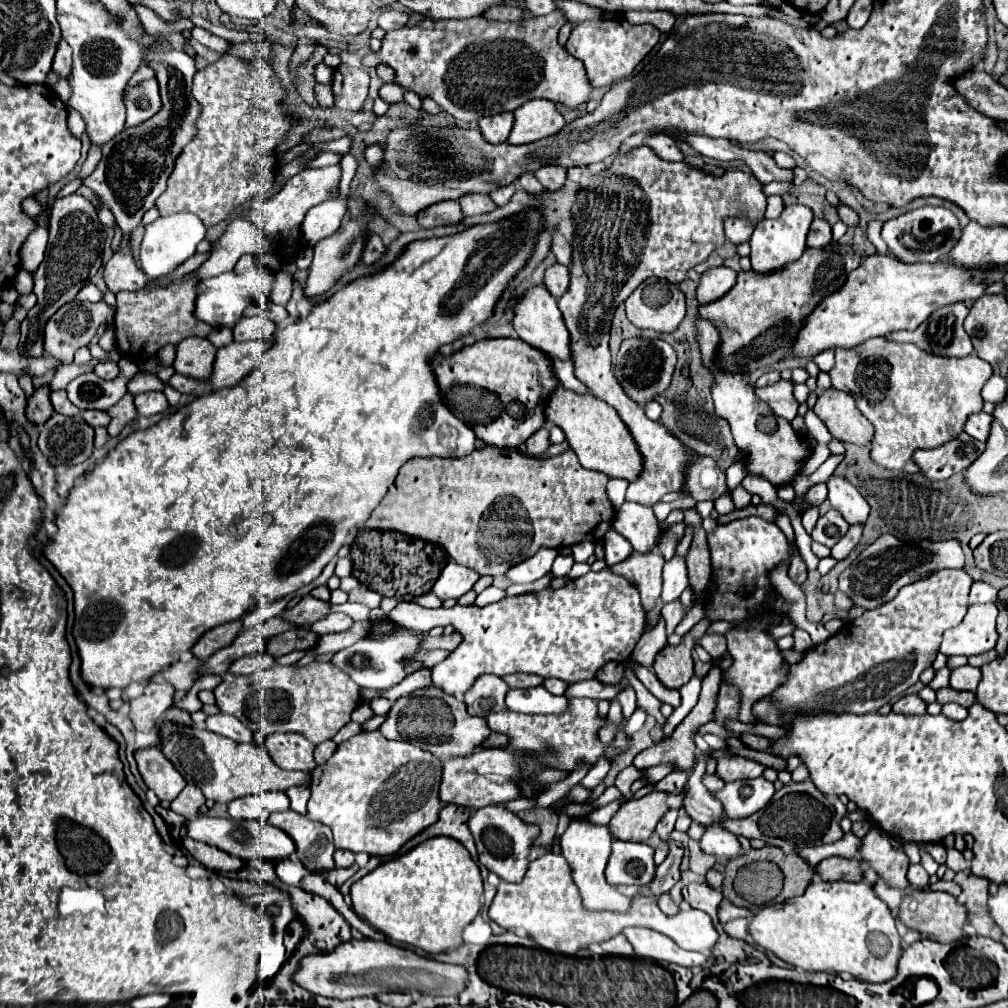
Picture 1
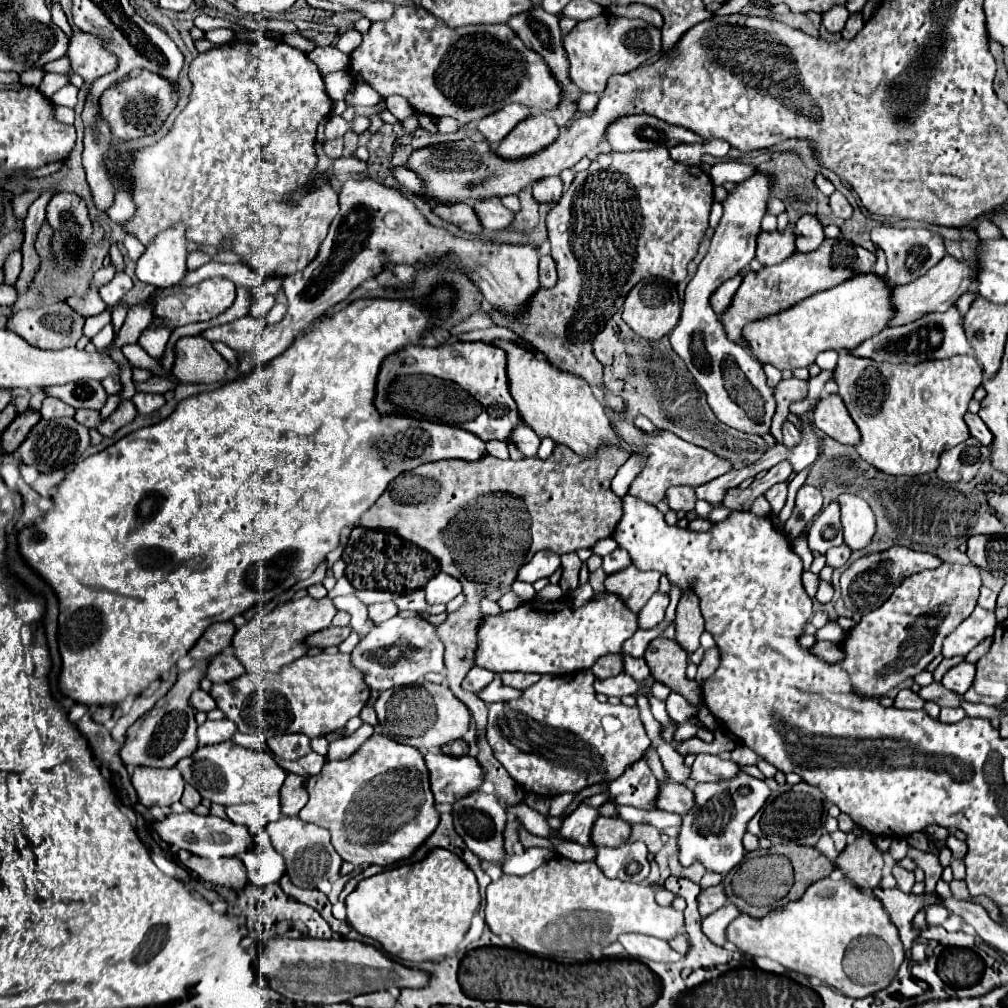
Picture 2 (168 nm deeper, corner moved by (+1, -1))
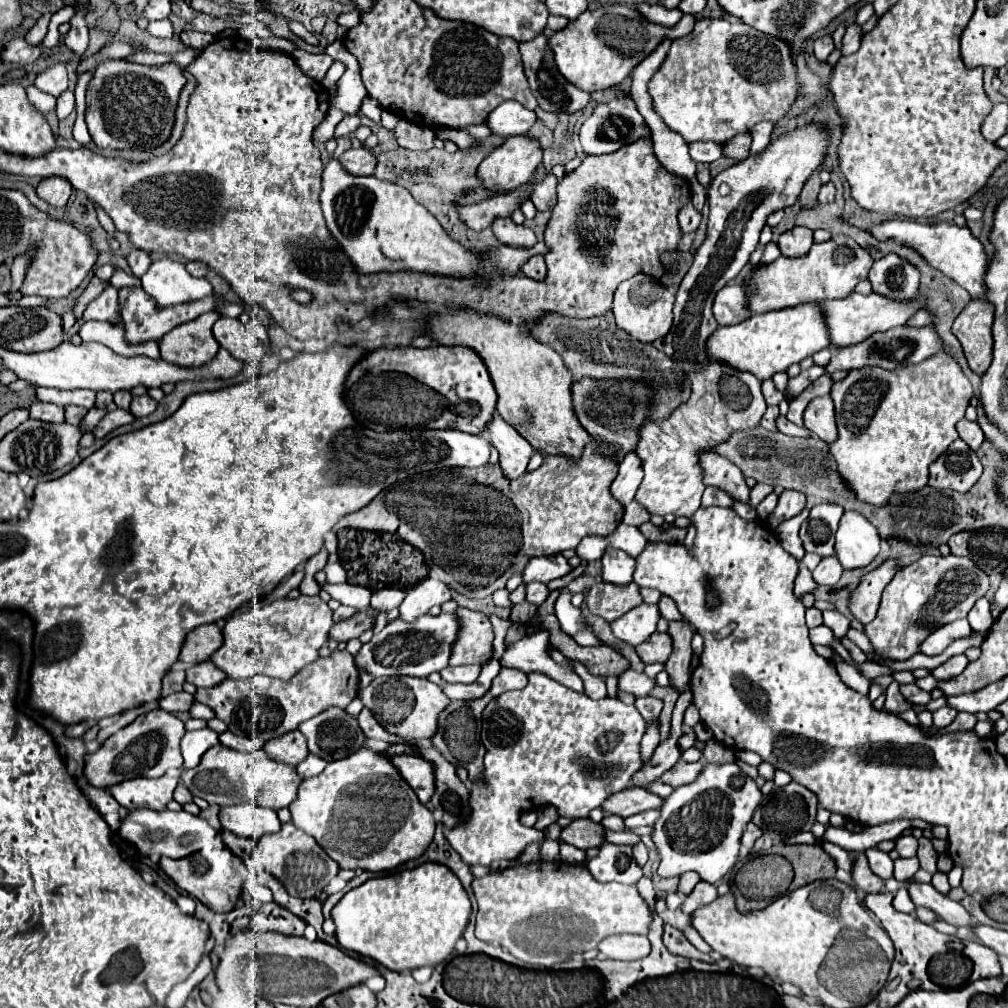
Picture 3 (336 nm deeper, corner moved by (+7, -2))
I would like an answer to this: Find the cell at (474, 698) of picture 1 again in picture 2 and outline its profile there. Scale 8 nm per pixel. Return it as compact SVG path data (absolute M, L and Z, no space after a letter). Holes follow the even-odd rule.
M473 667L463 681L463 689L477 695L479 691L483 691L483 687L487 687L487 683L491 683L491 679L495 679L495 673L481 667Z

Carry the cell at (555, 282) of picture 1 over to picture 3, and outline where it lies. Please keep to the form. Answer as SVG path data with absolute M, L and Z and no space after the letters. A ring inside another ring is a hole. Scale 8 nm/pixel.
M531 256L531 258L523 264L521 272L523 272L527 278L543 280L545 274L547 274L547 268L545 268L545 260L543 260L543 256Z

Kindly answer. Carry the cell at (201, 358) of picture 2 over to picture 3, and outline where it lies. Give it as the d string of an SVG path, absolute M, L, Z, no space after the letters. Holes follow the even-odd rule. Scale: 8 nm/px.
M209 312L173 328L159 342L161 358L187 368L207 364L219 350L219 344L211 334L211 326L217 318L215 312Z

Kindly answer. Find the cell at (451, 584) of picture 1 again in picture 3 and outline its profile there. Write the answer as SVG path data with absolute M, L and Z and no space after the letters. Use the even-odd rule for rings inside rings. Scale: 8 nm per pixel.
M425 578L405 592L405 600L399 606L399 618L413 622L419 616L427 614L431 606L441 606L447 600L451 600L449 588L441 580Z

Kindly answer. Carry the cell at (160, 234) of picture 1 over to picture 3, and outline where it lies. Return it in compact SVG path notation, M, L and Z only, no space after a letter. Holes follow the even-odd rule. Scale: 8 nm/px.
M171 258L155 260L141 276L143 290L155 298L157 306L175 306L193 302L213 294L213 286L205 278L195 278L185 270L183 262Z

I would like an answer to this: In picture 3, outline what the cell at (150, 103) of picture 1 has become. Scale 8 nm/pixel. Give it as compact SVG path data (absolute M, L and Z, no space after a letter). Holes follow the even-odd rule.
M103 60L87 86L85 122L97 148L145 150L157 148L169 140L175 124L179 92L187 84L177 64L143 66L127 60Z

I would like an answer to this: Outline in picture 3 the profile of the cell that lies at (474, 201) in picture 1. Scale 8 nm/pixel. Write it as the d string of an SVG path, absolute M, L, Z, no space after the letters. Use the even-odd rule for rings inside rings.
M497 218L491 228L499 238L499 242L503 244L519 246L519 248L531 248L531 244L537 244L533 230L527 226L517 226L511 218Z

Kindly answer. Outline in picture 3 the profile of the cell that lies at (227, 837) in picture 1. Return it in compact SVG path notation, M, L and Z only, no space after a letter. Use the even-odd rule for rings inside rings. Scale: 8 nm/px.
M137 808L127 812L125 818L121 818L121 826L117 830L119 838L129 842L137 854L141 856L167 856L167 858L183 858L191 852L197 852L203 848L203 844L211 838L215 838L219 832L213 830L207 820L193 816L185 810L171 812L171 810L149 810L149 808Z

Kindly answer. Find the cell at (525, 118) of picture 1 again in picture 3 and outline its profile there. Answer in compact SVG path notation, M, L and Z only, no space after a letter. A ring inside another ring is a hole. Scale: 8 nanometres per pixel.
M513 136L499 148L495 148L477 168L477 178L485 190L511 192L517 186L529 182L541 164L541 148L527 136Z

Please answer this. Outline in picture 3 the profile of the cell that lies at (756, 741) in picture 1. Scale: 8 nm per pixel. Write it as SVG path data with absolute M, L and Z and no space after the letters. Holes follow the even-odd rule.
M683 692L675 704L673 710L673 722L671 722L671 736L661 742L657 746L657 752L653 752L653 756L649 758L649 764L645 764L645 768L637 770L637 774L633 774L631 786L641 786L647 788L653 780L657 780L663 772L667 772L677 760L679 760L679 748L677 748L677 740L683 734L679 724L681 724L681 708L687 708L691 704L691 692Z

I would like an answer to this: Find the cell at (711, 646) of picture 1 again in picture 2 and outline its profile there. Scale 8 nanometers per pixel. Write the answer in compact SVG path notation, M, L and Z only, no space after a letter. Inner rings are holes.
M711 647L711 649L705 651L703 661L701 661L701 665L699 665L699 671L697 671L697 677L695 677L695 681L697 681L699 685L703 685L703 681L707 681L707 679L717 671L719 659L721 659L721 657L719 657L719 649L717 649L717 647Z

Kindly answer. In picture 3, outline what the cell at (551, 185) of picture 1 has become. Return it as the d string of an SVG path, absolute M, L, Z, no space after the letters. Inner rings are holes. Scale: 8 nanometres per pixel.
M553 174L545 176L533 190L531 202L537 210L551 210L553 204L557 204L557 178Z

